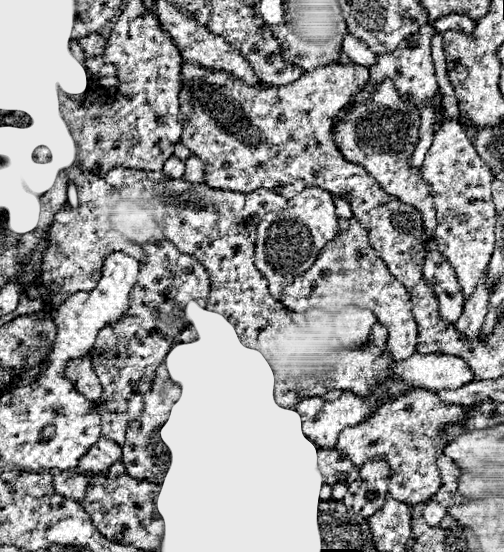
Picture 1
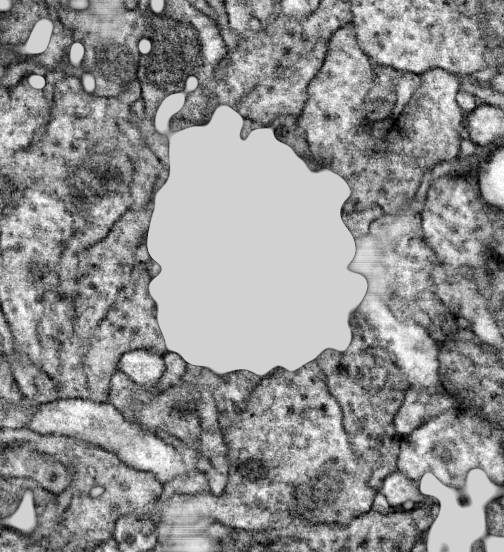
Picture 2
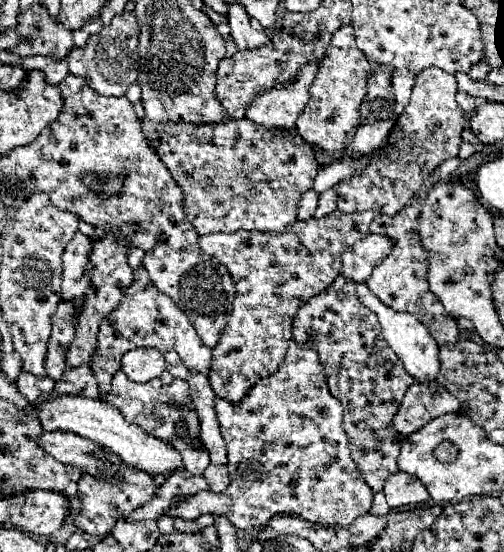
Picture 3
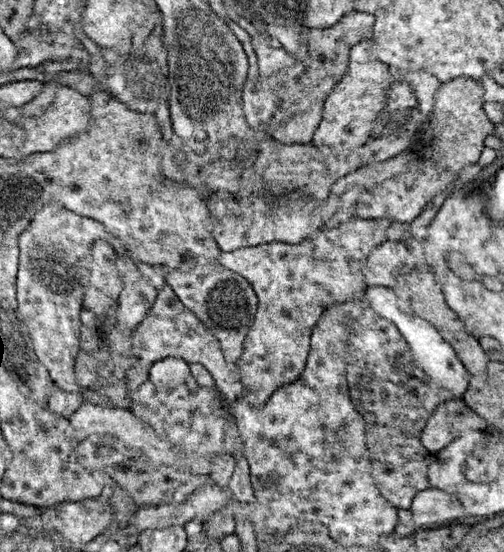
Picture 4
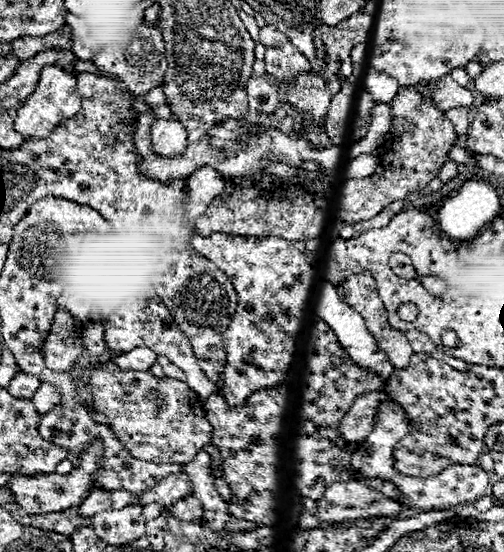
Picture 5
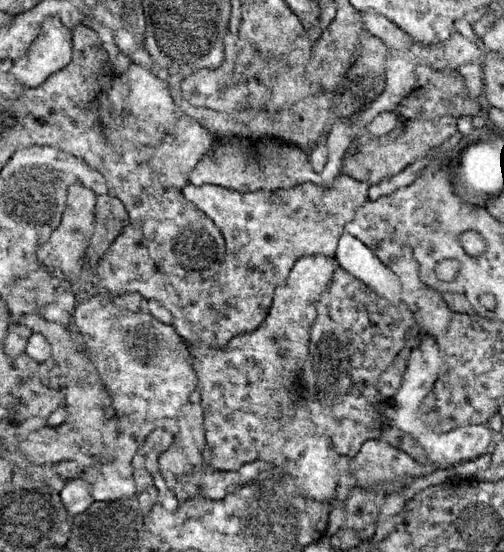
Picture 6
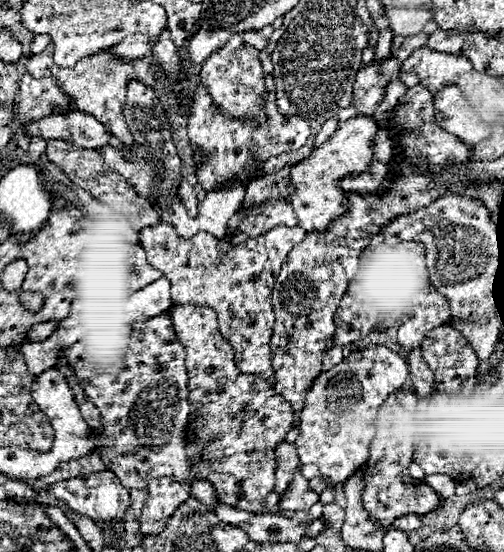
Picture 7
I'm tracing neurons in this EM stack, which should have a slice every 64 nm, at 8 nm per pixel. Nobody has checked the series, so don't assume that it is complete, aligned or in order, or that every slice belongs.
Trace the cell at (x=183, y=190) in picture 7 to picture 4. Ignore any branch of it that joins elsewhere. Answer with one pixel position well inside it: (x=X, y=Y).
(x=328, y=210)

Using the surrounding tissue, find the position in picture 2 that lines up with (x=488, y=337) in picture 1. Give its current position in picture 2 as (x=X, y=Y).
(x=6, y=385)

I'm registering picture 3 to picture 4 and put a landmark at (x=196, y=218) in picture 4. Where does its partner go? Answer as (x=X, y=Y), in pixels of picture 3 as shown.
(x=171, y=199)

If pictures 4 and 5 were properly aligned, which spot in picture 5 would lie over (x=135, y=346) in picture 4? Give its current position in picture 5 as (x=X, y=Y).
(x=105, y=334)

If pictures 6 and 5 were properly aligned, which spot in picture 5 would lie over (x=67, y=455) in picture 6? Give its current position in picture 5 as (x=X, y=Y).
(x=78, y=501)

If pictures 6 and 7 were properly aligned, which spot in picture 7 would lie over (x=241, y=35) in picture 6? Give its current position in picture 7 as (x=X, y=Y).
(x=262, y=81)

